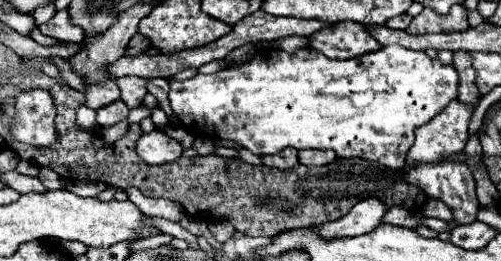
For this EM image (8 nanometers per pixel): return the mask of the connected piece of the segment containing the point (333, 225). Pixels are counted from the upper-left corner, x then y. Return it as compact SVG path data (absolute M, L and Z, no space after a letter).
M365 199L365 201L357 203L357 207L353 207L345 217L337 219L337 221L315 225L313 231L321 239L329 239L329 241L359 237L359 235L369 233L373 227L377 227L381 223L381 217L385 215L385 211L387 211L387 207L381 201Z

